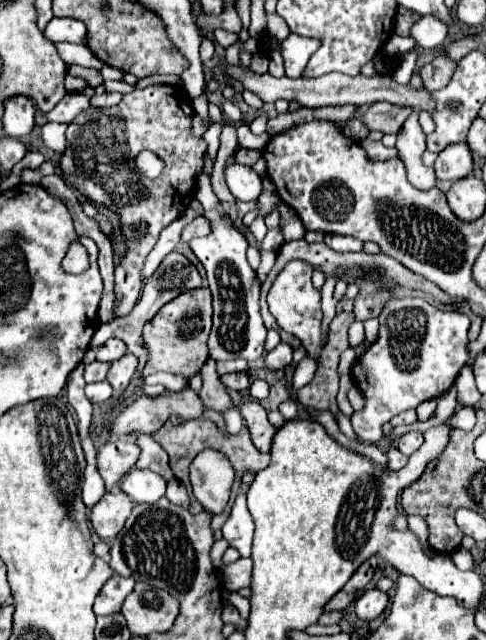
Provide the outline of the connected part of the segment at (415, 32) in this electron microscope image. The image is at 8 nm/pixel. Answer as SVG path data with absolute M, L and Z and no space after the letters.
M423 16L413 24L409 36L417 42L417 48L433 50L437 46L443 46L445 36L447 36L447 26L445 26L445 22L439 22L433 16Z

